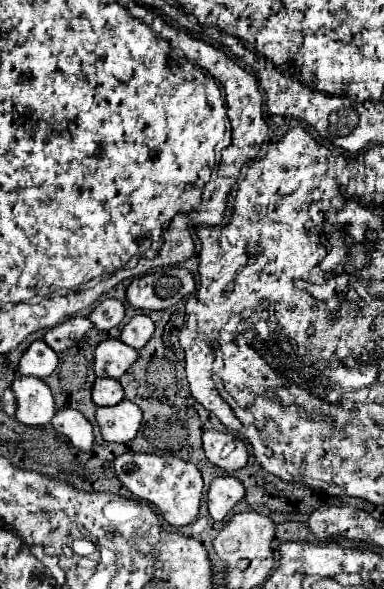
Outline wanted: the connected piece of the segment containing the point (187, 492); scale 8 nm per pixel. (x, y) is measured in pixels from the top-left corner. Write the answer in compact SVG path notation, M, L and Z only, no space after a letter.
M126 452L114 460L116 476L140 500L150 502L172 526L186 526L196 520L202 500L202 474L192 462L184 462L172 454L138 454Z

